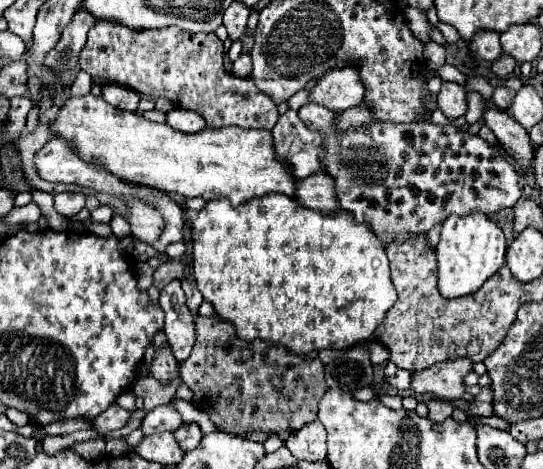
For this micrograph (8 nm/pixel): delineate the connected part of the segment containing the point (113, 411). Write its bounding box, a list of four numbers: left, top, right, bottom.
[92,405,132,437]

